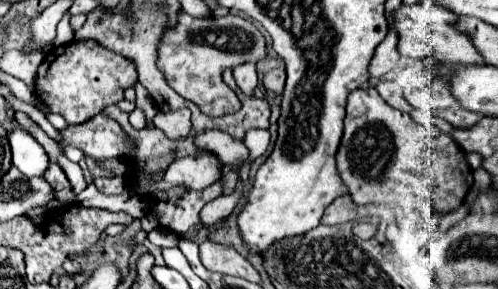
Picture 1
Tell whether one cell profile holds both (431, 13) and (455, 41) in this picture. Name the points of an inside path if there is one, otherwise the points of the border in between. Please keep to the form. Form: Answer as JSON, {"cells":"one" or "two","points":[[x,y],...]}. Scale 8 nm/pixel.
{"cells":"one","points":[[442,28]]}

